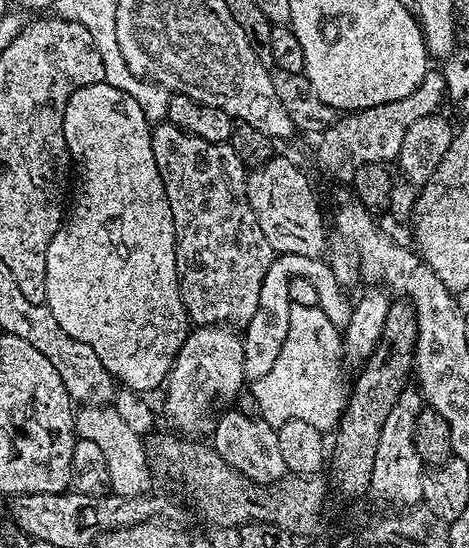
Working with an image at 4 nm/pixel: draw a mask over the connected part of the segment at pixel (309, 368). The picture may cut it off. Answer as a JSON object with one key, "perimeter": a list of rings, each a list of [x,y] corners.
{"perimeter":[[[291,305],[286,311],[286,326],[278,361],[266,377],[251,384],[252,395],[260,406],[259,414],[267,423],[279,425],[297,419],[328,433],[344,414],[345,392],[340,392],[340,363],[342,364],[342,331],[326,317],[318,306]]]}

